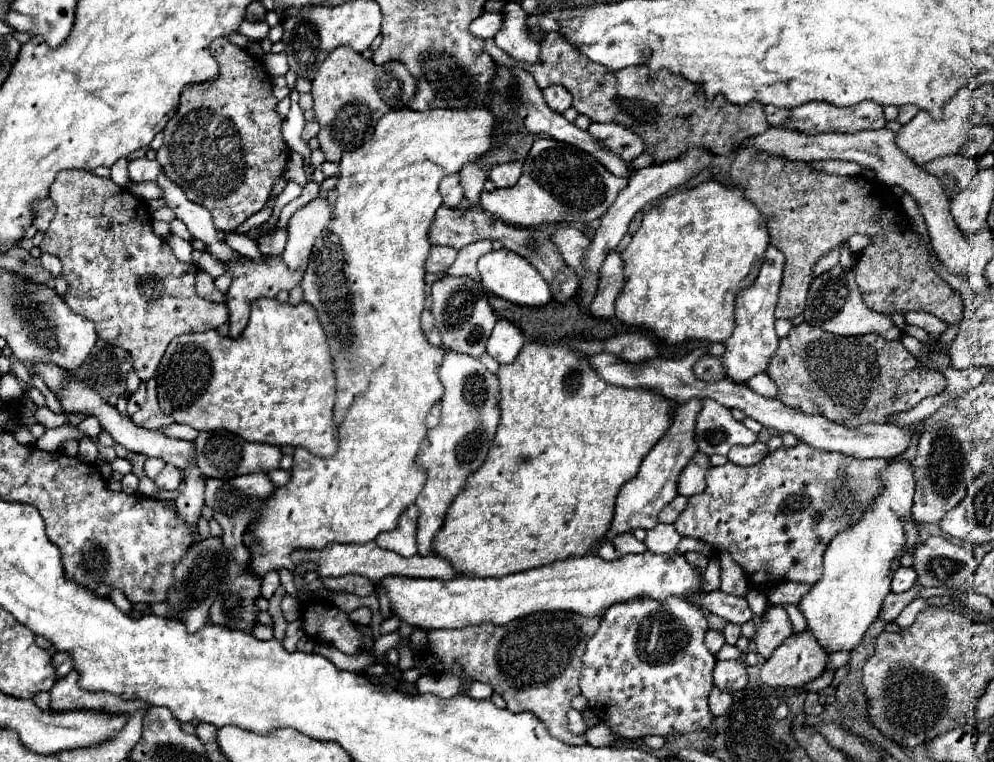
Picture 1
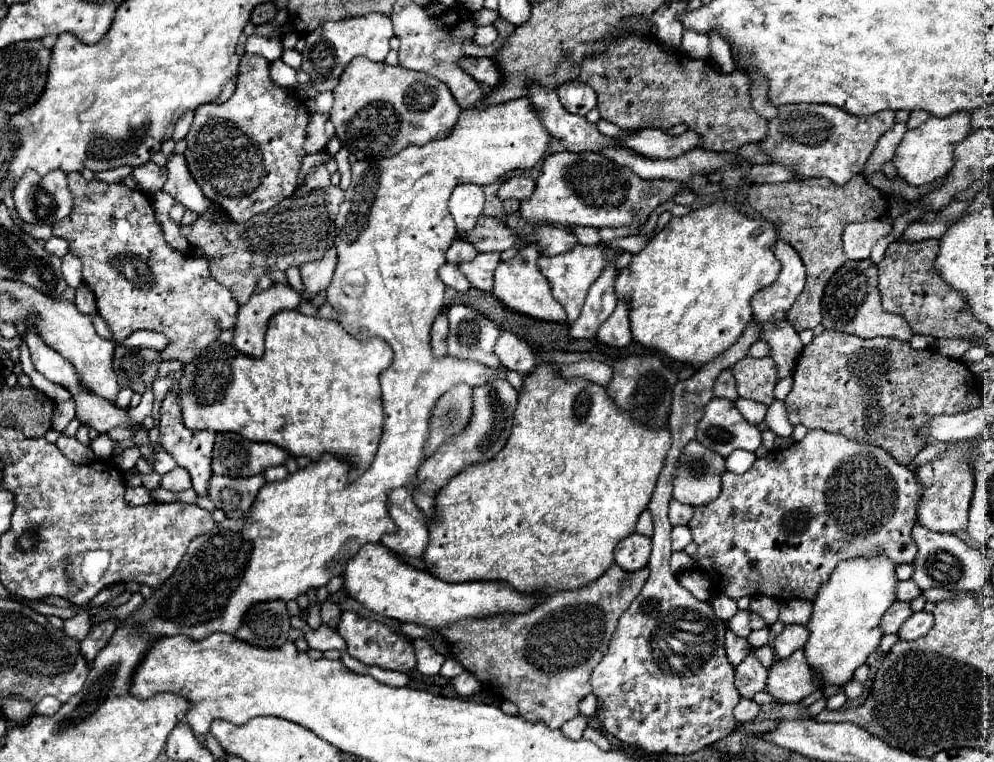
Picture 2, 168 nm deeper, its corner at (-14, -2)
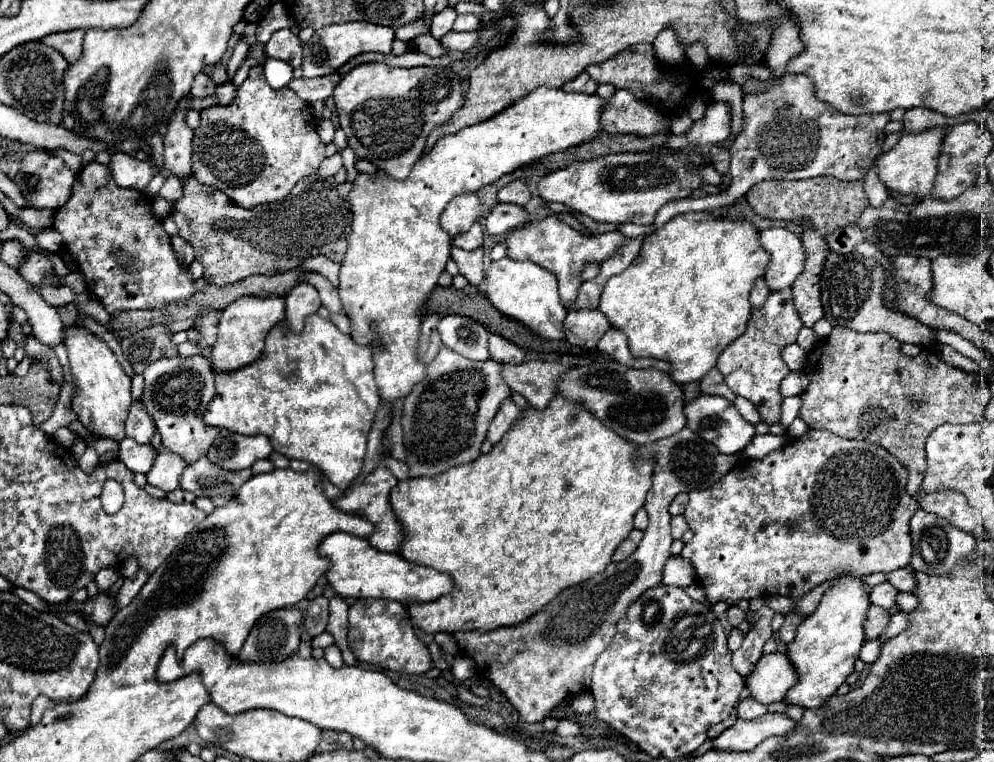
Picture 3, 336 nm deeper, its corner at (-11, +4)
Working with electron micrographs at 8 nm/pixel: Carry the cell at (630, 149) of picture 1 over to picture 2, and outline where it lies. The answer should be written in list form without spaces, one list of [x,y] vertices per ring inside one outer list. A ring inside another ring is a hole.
[[[643,128],[631,132],[629,136],[623,136],[621,142],[647,158],[677,158],[687,150],[701,148],[699,134],[695,134],[693,130],[687,130],[681,136],[669,136],[667,132],[657,128]]]

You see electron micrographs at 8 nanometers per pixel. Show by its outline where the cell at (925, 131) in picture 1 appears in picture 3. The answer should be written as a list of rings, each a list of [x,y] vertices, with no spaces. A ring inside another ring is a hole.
[[[946,126],[944,128],[928,128],[928,130],[916,132],[916,134],[910,134],[910,132],[904,134],[898,140],[898,144],[890,152],[882,154],[876,162],[878,178],[882,180],[882,184],[888,190],[900,192],[900,194],[916,194],[916,196],[928,194],[932,184],[934,184],[938,156],[940,156],[944,136],[946,136]]]

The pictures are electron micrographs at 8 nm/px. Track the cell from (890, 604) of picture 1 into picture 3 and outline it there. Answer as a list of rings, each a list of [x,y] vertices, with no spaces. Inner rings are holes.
[[[870,606],[868,610],[868,620],[866,620],[866,640],[872,640],[872,638],[878,638],[886,628],[888,628],[888,622],[890,622],[890,614],[888,610],[884,608],[878,608],[878,606]]]

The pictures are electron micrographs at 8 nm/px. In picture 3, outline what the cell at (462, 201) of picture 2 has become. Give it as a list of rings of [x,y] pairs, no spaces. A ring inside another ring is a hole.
[[[464,192],[448,202],[440,216],[440,224],[450,236],[456,236],[460,232],[466,232],[478,220],[480,212],[482,212],[480,198],[474,192]]]

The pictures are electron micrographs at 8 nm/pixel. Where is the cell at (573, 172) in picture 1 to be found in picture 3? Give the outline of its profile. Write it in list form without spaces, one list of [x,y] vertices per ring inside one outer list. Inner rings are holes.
[[[646,152],[608,154],[596,160],[576,160],[566,168],[552,170],[538,182],[538,194],[544,202],[560,202],[572,210],[596,220],[616,224],[652,224],[660,206],[670,200],[688,198],[702,180],[686,170],[686,162],[704,164],[698,154],[680,152],[678,156],[652,156]]]

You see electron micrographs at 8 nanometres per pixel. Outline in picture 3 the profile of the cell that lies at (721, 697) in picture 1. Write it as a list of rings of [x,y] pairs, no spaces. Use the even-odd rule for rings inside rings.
[[[754,698],[740,700],[740,704],[736,708],[736,714],[738,714],[740,720],[754,720],[754,718],[766,714],[766,712],[768,712],[768,708],[764,704],[760,704],[758,700],[754,700]]]

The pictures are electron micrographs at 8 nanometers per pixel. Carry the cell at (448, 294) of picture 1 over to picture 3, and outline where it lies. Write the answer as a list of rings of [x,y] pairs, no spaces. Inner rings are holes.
[[[444,316],[438,324],[440,338],[446,348],[468,360],[488,360],[488,336],[490,332],[476,324],[476,320],[468,320],[468,316]]]

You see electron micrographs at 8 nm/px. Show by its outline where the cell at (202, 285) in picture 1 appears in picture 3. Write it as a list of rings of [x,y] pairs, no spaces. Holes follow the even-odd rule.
[[[312,174],[300,180],[284,200],[246,210],[232,204],[224,192],[204,186],[192,176],[184,182],[184,196],[174,204],[172,218],[178,234],[202,260],[204,274],[212,278],[212,284],[226,286],[252,274],[272,276],[294,270],[302,260],[318,254],[342,262],[348,248],[348,224],[352,222],[346,200],[350,188],[350,182],[334,184],[332,178]]]

